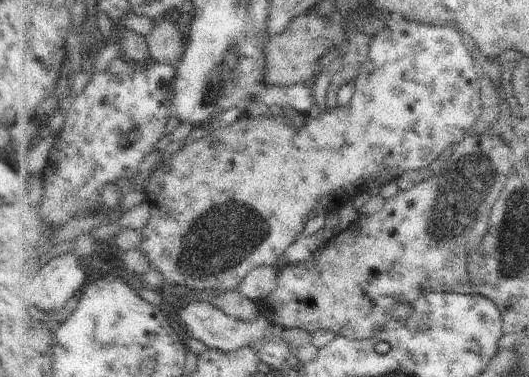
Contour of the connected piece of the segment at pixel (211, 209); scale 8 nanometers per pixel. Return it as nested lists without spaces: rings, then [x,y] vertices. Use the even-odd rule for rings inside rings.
[[[392,19],[387,27],[375,36],[371,42],[368,60],[359,68],[357,77],[357,93],[353,95],[349,107],[337,107],[331,113],[323,113],[317,117],[303,114],[295,121],[291,117],[263,117],[259,114],[245,114],[226,128],[214,130],[195,143],[186,145],[176,152],[156,172],[153,173],[152,183],[146,198],[151,204],[153,215],[143,232],[141,249],[148,255],[150,267],[164,276],[164,290],[176,285],[185,285],[188,289],[220,289],[224,293],[239,290],[249,273],[263,266],[279,264],[289,248],[303,235],[305,227],[317,217],[327,213],[340,211],[341,205],[353,201],[356,195],[370,193],[372,189],[381,188],[391,181],[398,181],[407,171],[417,171],[435,163],[447,151],[448,147],[458,145],[469,135],[481,113],[481,98],[479,97],[479,75],[475,71],[473,55],[461,41],[461,31],[454,26],[438,25],[435,23],[413,23],[405,19]]]

